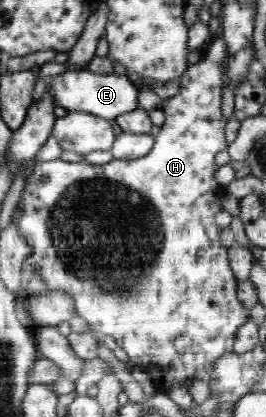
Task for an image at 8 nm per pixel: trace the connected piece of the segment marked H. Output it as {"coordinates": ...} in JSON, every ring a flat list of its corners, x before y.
{"coordinates":[[220,32,212,38,208,51,201,56,199,62,190,65,180,76,180,88,178,94,164,101,162,110,166,116,165,122,160,126,157,136,154,138,153,148,149,154,133,160,121,160,113,158,104,165,91,165,85,161,67,162,60,158,55,160,39,161,33,165,30,179,24,186,24,191,17,204,21,216,17,227,28,243,30,253,22,266,21,287,23,293,28,295,43,295,48,291,62,291,73,298,76,305,76,313,95,334,113,337,119,348,125,350,129,362,139,368,153,380,157,391,167,393,173,388,173,384,189,385,197,379,197,374,211,373,217,360,226,353,231,353,234,348,237,332,250,320,250,310,247,309,238,298,238,278,233,274,228,259,228,249,219,241,219,230,215,223,215,214,221,210,221,196,224,188,215,180,215,156,223,152,227,147,225,139,225,124,227,118,223,117,222,108,222,82,221,62,227,61,226,44]]}

